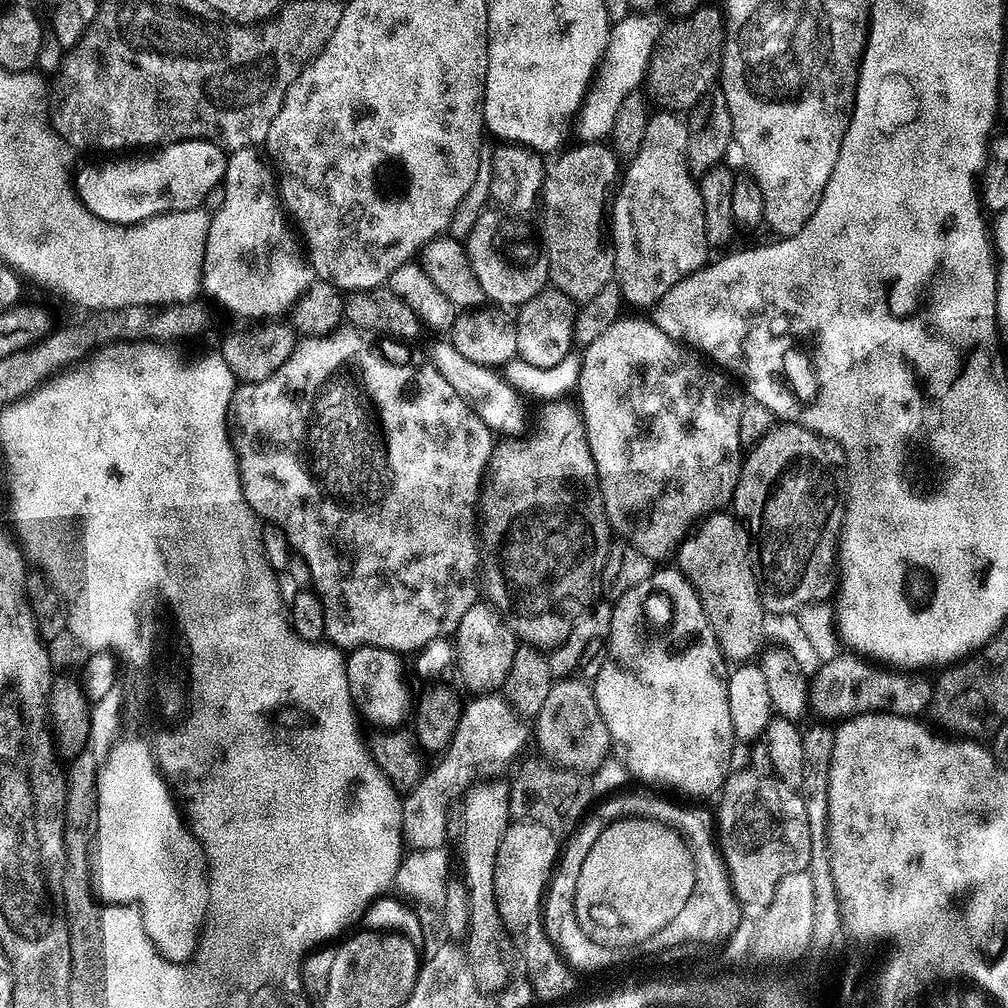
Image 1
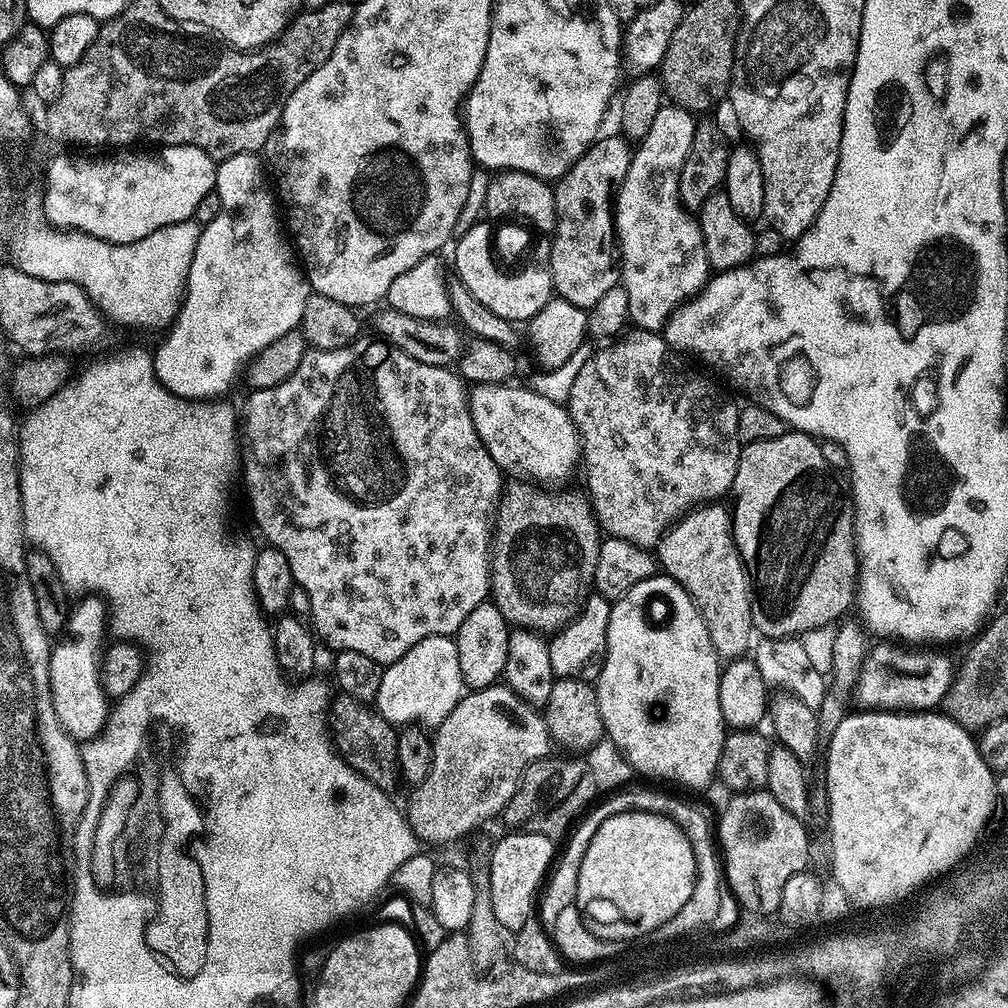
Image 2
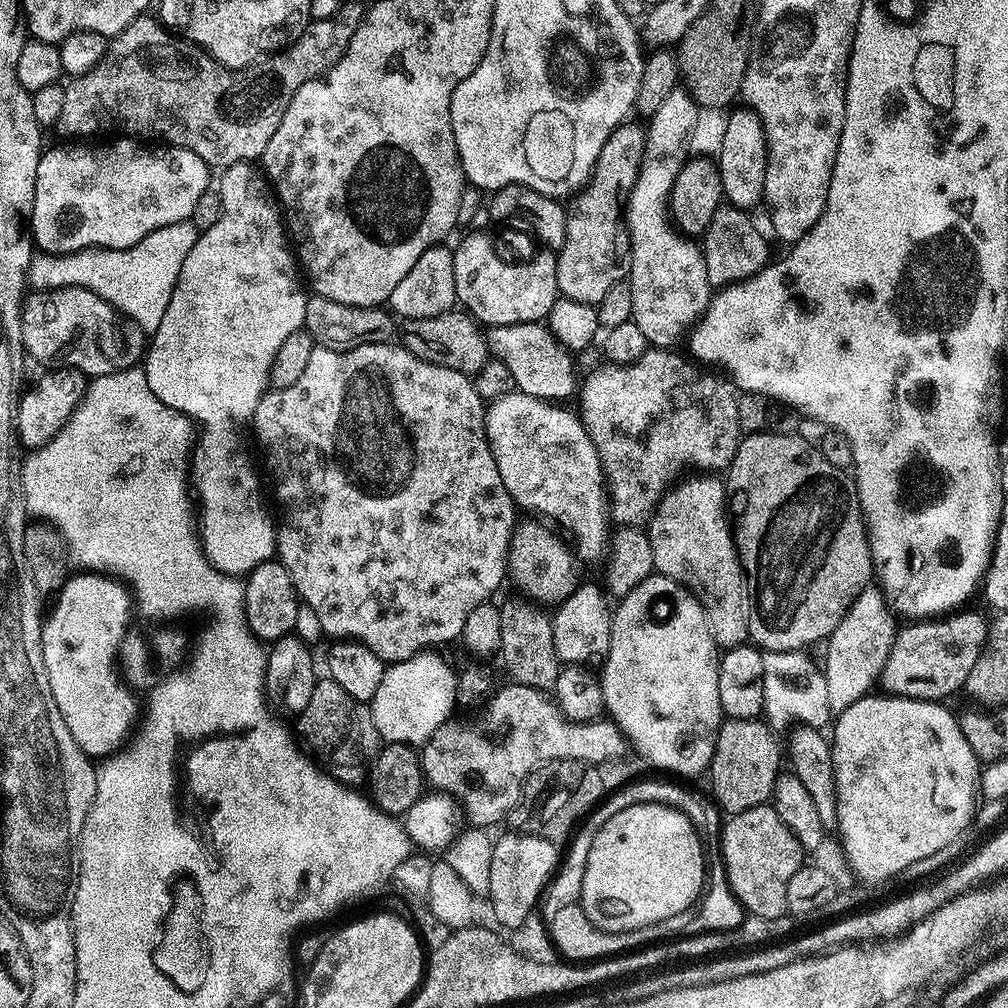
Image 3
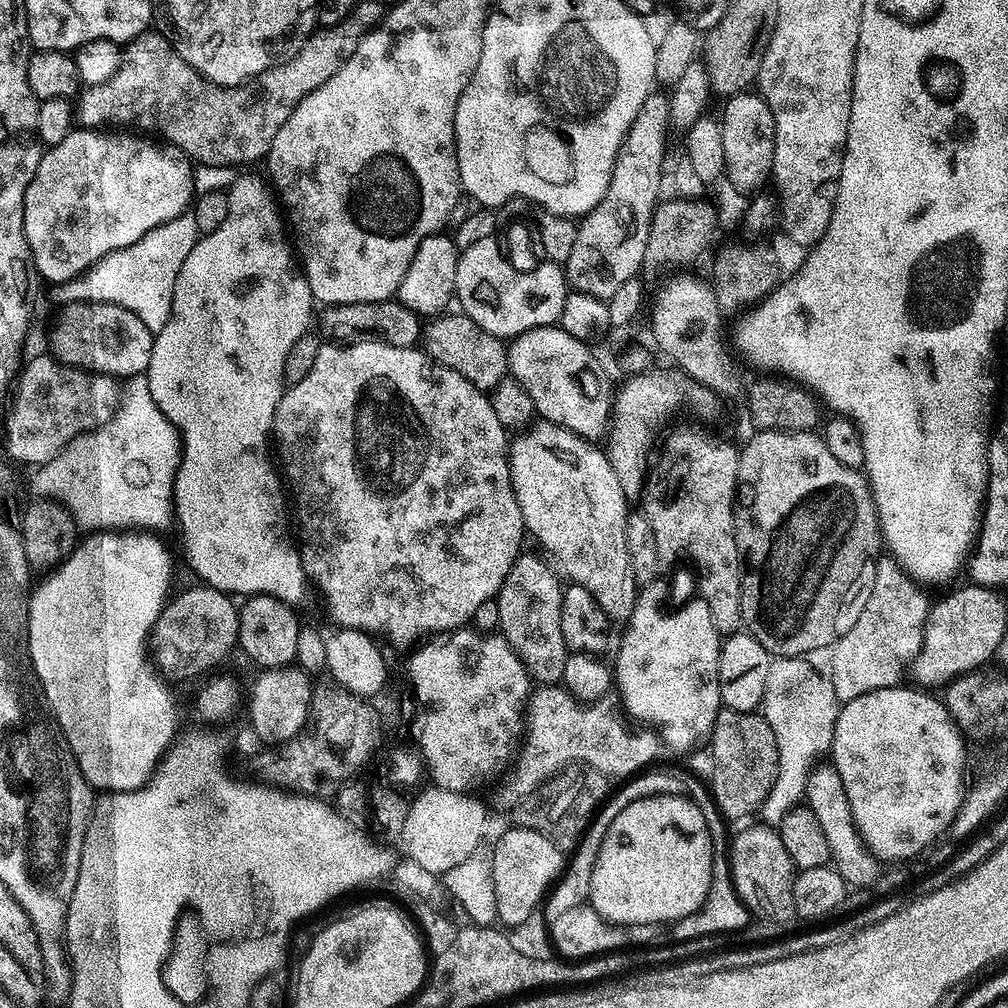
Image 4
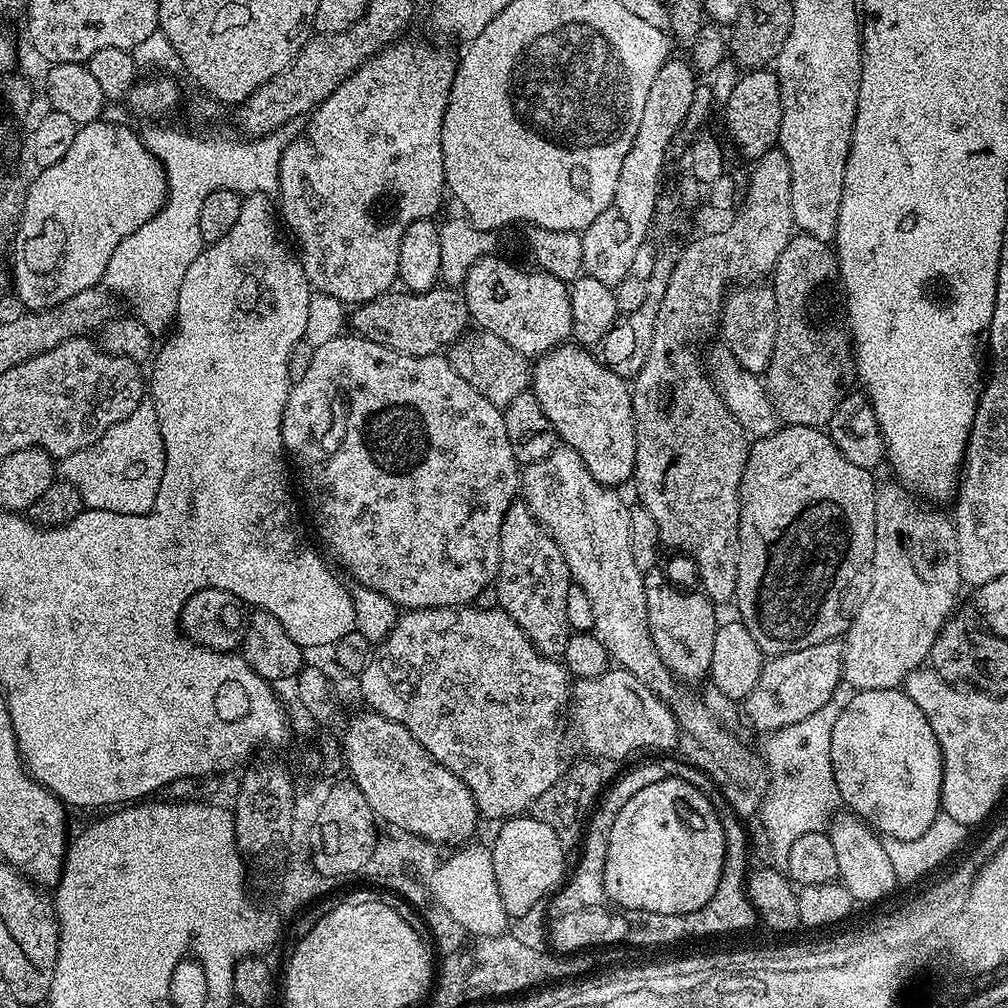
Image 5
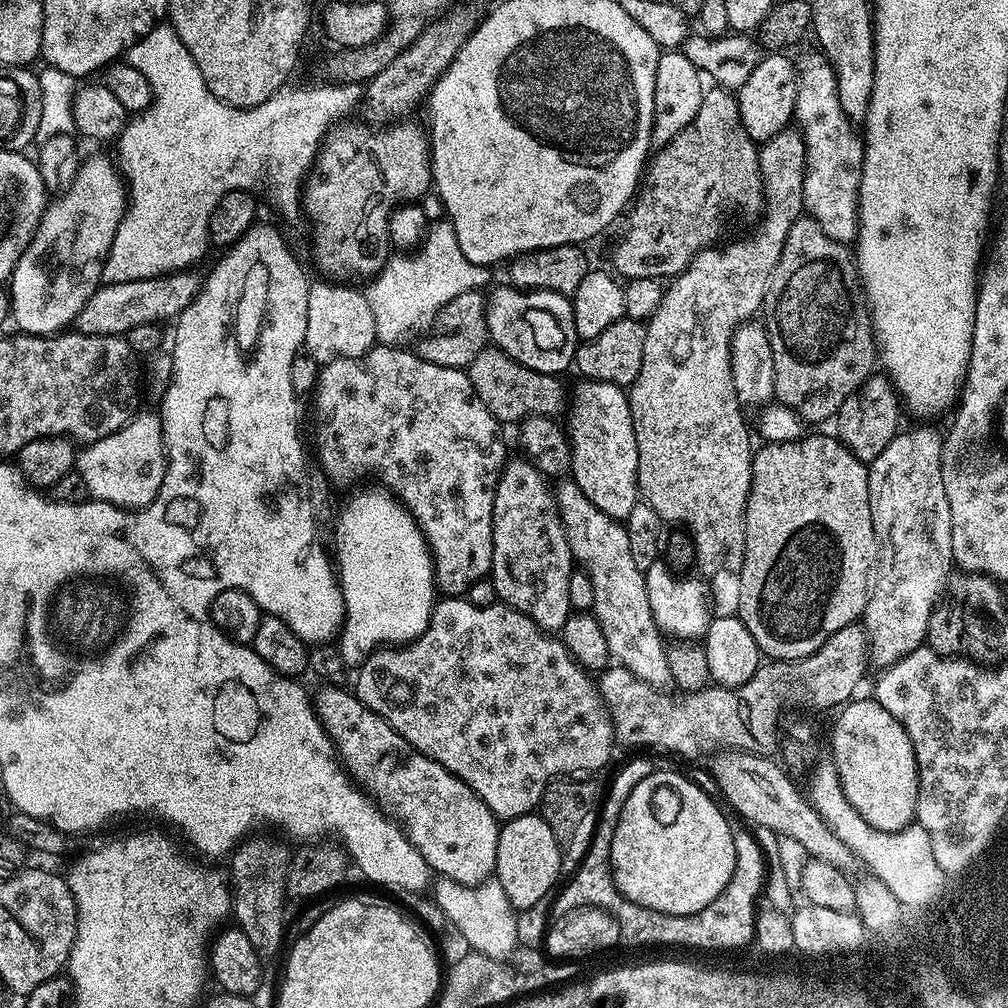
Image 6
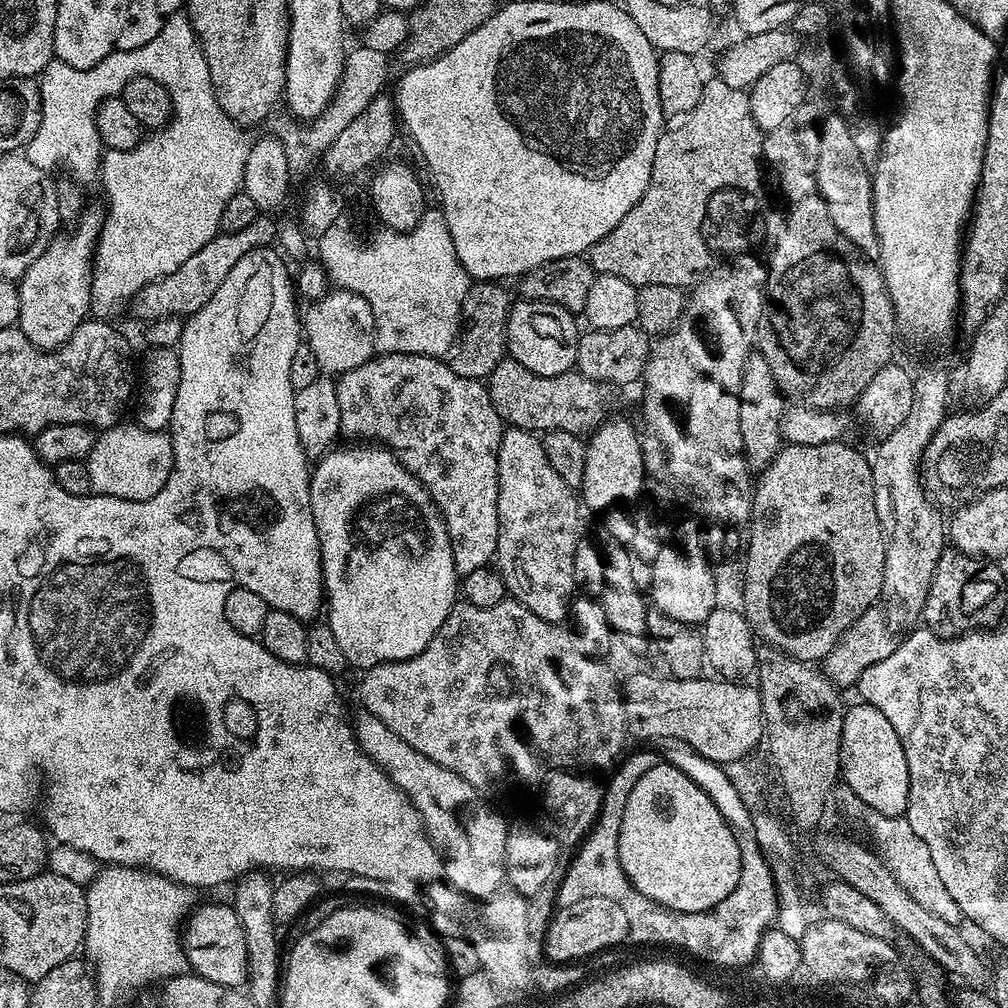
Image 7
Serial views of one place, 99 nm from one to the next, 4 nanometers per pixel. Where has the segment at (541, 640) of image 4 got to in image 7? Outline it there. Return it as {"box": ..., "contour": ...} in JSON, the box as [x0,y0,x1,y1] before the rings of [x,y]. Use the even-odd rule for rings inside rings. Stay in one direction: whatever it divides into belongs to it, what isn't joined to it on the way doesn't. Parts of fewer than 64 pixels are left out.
{"box":[494,427,582,624],"contour":[[[505,427],[498,450],[498,546],[494,567],[500,573],[505,593],[526,606],[530,614],[538,614],[538,618],[551,624],[567,621],[570,616],[576,592],[574,550],[582,543],[580,512],[582,504],[577,493],[550,466],[541,437],[526,428]]]}

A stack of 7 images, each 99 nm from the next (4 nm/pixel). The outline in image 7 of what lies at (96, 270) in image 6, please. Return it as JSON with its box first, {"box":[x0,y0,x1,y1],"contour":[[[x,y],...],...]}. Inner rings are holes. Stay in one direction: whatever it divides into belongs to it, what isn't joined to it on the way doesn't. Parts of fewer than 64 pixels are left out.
{"box":[18,210,102,350],"contour":[[[84,210],[80,219],[75,223],[71,230],[65,231],[63,234],[58,234],[56,237],[49,242],[46,246],[46,250],[40,253],[39,258],[28,267],[26,274],[21,276],[18,281],[18,287],[20,289],[20,318],[18,321],[18,327],[20,331],[26,334],[26,338],[35,348],[43,348],[45,350],[51,350],[53,348],[60,348],[62,345],[67,344],[70,337],[74,334],[74,330],[78,325],[84,323],[86,317],[89,315],[88,308],[93,307],[92,296],[91,296],[91,282],[92,282],[92,268],[93,268],[93,257],[96,255],[96,243],[100,241],[100,225],[102,223],[101,213],[98,211],[90,212],[90,210]]]}

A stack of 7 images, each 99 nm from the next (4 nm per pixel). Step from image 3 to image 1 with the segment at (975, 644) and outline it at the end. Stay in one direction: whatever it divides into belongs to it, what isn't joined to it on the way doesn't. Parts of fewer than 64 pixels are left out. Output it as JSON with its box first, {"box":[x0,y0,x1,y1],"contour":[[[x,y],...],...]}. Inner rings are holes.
{"box":[808,654,933,722],"contour":[[[837,654],[830,661],[821,663],[815,676],[811,677],[808,690],[811,711],[817,712],[817,717],[828,722],[840,722],[853,716],[865,716],[868,712],[885,712],[891,716],[919,717],[919,712],[927,713],[932,703],[933,681],[927,680],[924,674],[916,670],[893,670],[888,666],[881,666],[859,654]]]}

